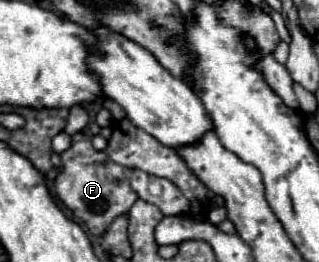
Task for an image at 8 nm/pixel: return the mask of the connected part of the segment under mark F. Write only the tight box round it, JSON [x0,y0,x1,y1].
[54,132,138,236]

